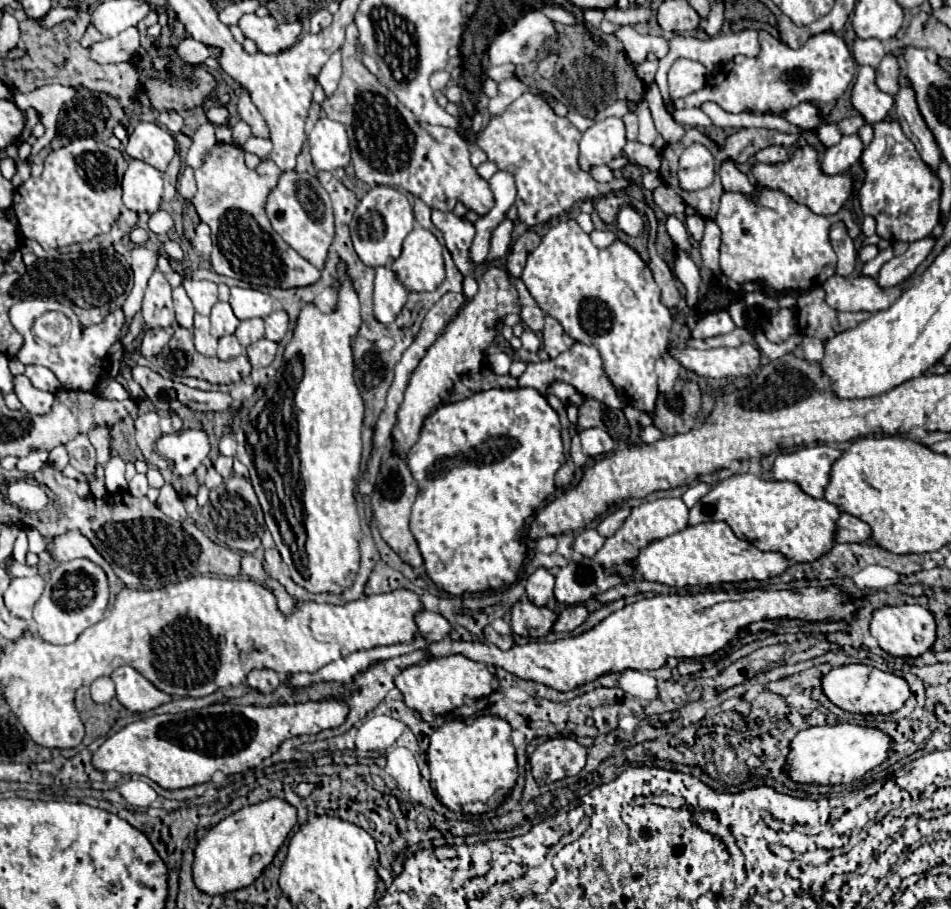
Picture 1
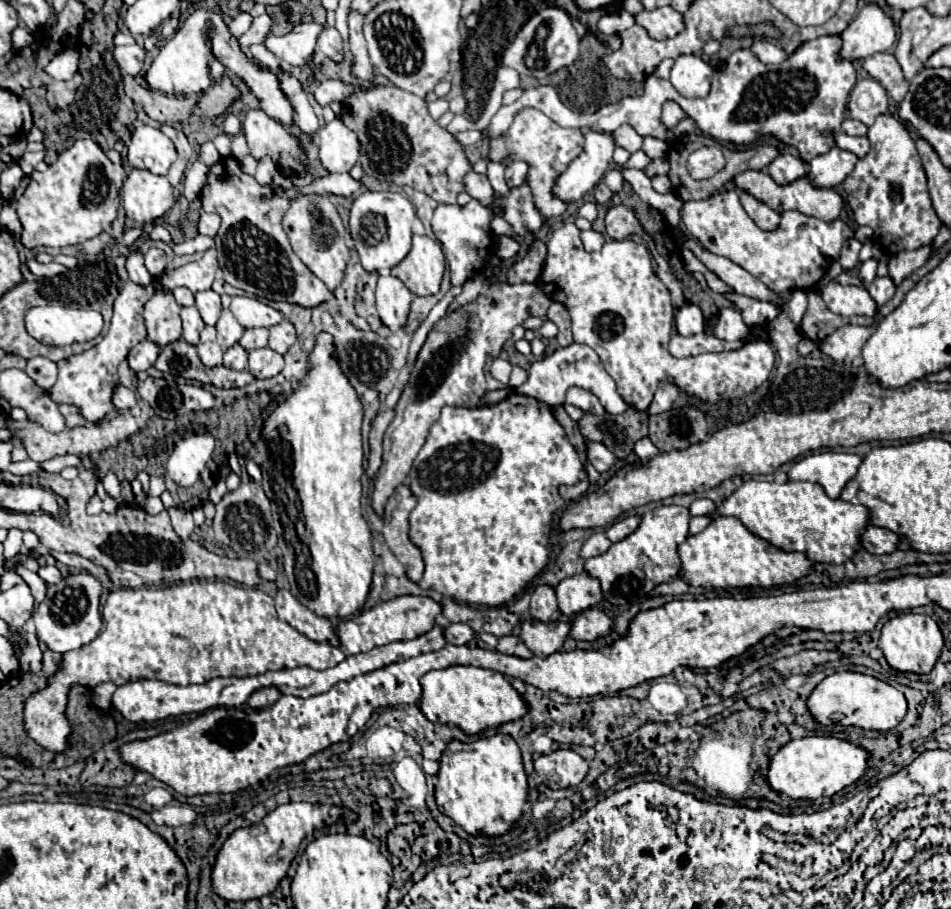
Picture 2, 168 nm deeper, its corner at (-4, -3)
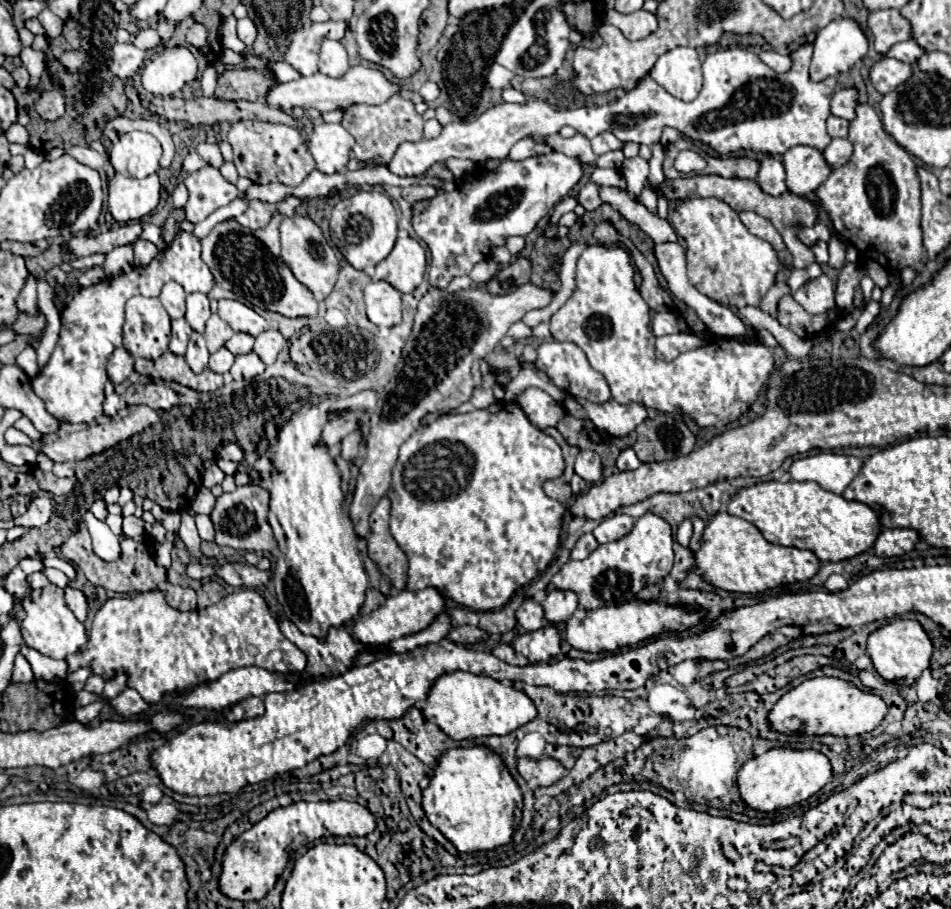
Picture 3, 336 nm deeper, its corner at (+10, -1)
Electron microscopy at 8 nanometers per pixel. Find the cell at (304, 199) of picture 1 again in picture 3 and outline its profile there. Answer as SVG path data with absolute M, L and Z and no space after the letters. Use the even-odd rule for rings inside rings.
M294 213L292 217L284 217L280 223L280 241L282 241L282 259L292 269L294 277L304 283L318 301L326 299L336 283L338 277L338 257L328 245L326 237L322 235L322 229L308 217Z

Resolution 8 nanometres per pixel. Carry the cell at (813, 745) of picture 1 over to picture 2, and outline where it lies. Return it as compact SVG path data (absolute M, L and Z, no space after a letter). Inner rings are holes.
M804 737L786 743L772 759L766 771L768 785L790 799L832 797L852 785L868 769L868 753L848 741L836 737Z

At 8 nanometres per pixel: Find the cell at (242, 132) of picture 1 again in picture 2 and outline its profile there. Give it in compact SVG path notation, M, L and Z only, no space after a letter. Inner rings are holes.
M240 133L240 135L232 137L232 157L236 157L236 159L242 159L246 153L248 153L248 145L246 145L246 139L244 139L244 135Z

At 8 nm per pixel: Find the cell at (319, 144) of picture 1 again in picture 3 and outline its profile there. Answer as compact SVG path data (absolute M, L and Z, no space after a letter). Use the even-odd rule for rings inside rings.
M316 123L308 139L308 149L322 173L338 173L346 167L354 137L340 123Z

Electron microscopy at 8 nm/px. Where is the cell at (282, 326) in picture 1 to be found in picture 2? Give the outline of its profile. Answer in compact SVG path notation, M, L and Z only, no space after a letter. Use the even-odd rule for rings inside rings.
M284 319L282 323L270 327L270 343L268 343L270 349L284 355L294 343L296 343L296 331L294 331L294 325L290 321Z

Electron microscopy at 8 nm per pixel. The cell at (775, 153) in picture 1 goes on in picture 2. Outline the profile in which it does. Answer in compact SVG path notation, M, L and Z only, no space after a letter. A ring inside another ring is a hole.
M778 155L768 167L768 175L778 185L788 185L806 175L806 163L794 155Z

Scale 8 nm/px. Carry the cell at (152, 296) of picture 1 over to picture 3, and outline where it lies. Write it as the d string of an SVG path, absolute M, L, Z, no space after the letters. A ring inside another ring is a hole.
M142 295L132 297L126 303L124 323L124 347L138 357L158 359L168 351L170 341L170 317L160 299L148 299Z

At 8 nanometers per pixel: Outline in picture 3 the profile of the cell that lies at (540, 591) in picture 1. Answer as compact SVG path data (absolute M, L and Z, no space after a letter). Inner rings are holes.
M532 599L522 601L522 605L516 611L516 619L524 631L536 631L536 629L542 629L546 625L544 611L542 611L540 603L536 603Z

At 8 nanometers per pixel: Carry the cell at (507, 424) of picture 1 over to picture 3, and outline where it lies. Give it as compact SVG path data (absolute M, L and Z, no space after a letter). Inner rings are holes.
M496 401L494 405L472 411L472 413L456 413L456 415L446 413L446 415L440 415L436 421L418 427L416 433L412 433L410 439L400 447L400 457L398 457L398 463L392 473L392 487L388 491L388 497L392 501L390 531L410 561L406 589L422 591L422 589L434 587L444 597L448 597L460 605L466 605L474 611L494 611L494 609L504 607L508 603L508 599L514 595L514 591L518 591L522 585L526 585L528 581L532 581L534 577L544 573L544 569L548 567L548 563L552 561L552 557L558 549L562 515L566 509L562 503L550 499L542 491L542 485L548 479L558 479L564 473L564 467L566 467L566 463L562 457L560 445L552 437L542 433L536 425L532 425L516 401Z

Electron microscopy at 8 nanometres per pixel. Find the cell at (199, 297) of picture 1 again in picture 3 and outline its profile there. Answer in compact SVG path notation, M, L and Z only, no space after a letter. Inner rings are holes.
M190 293L186 297L186 321L190 323L190 327L202 333L208 317L210 317L208 297L204 293Z

